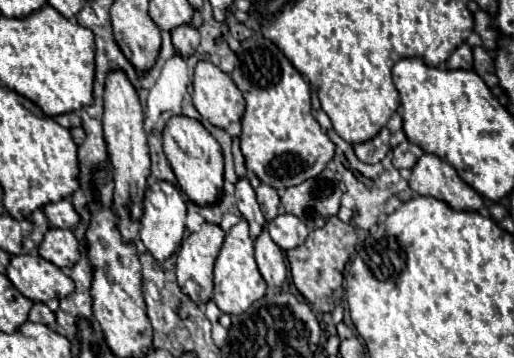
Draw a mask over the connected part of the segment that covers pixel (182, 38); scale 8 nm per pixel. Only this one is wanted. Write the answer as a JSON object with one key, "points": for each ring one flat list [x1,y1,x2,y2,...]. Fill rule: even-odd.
{"points":[[185,23,185,25,179,25,177,29,173,29,171,37,173,37,175,51,181,51,181,55,185,55,185,57,193,55,193,51,199,45,199,39,201,39,199,29,195,29,191,23]]}

